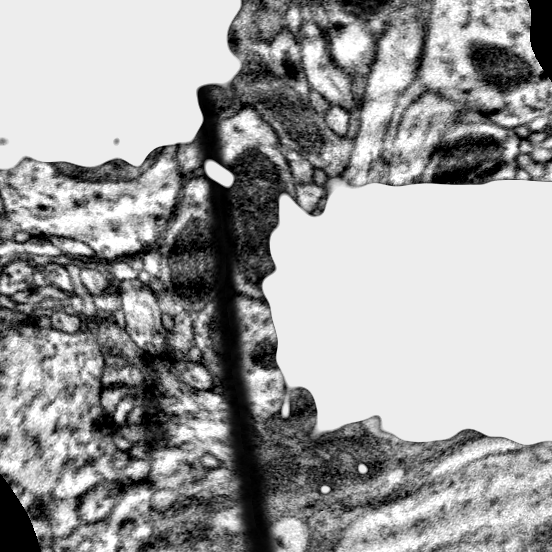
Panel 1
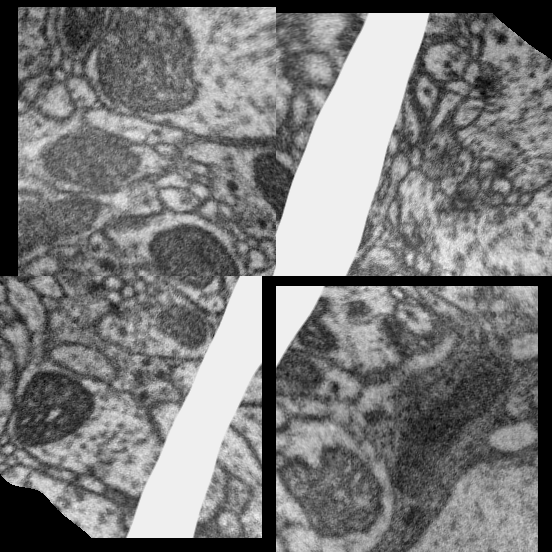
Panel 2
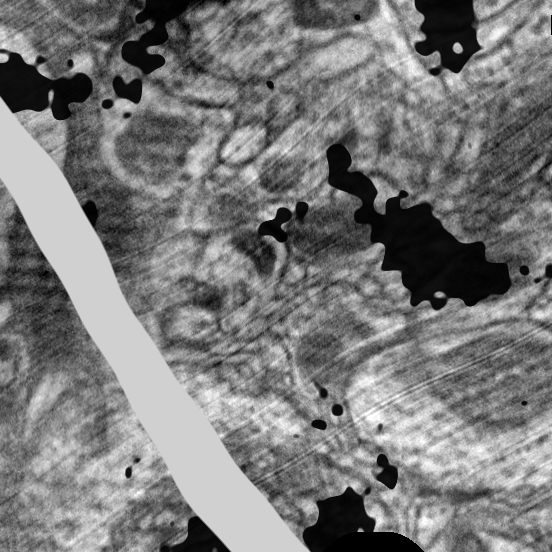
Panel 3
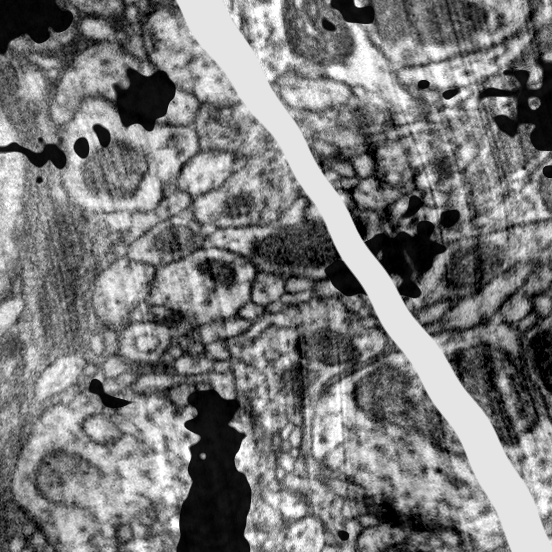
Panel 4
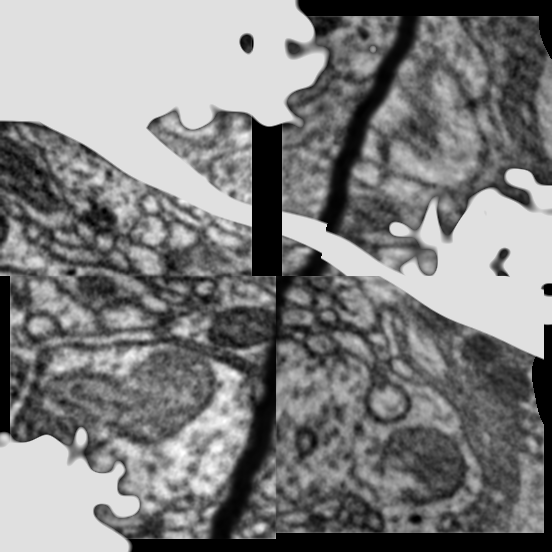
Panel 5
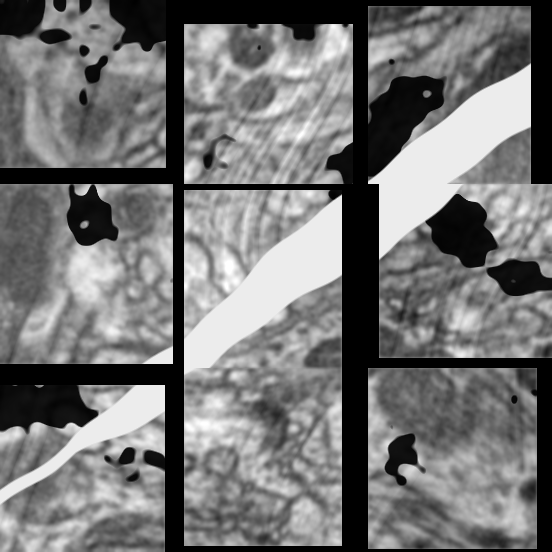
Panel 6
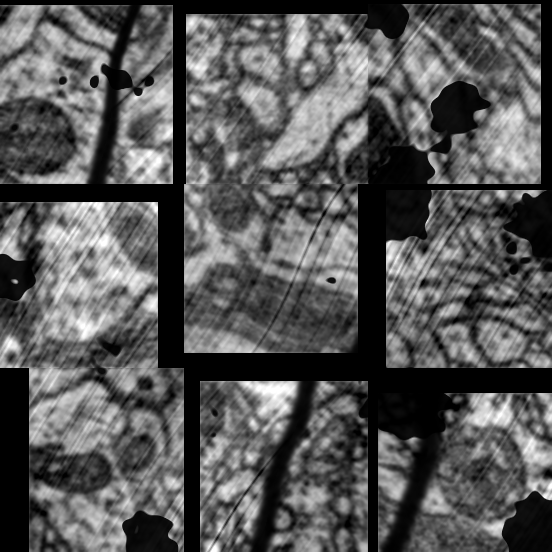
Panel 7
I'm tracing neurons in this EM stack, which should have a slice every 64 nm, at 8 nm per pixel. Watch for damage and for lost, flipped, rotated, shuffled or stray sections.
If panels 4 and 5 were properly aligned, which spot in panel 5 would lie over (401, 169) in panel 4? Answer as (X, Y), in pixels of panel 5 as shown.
(127, 206)

